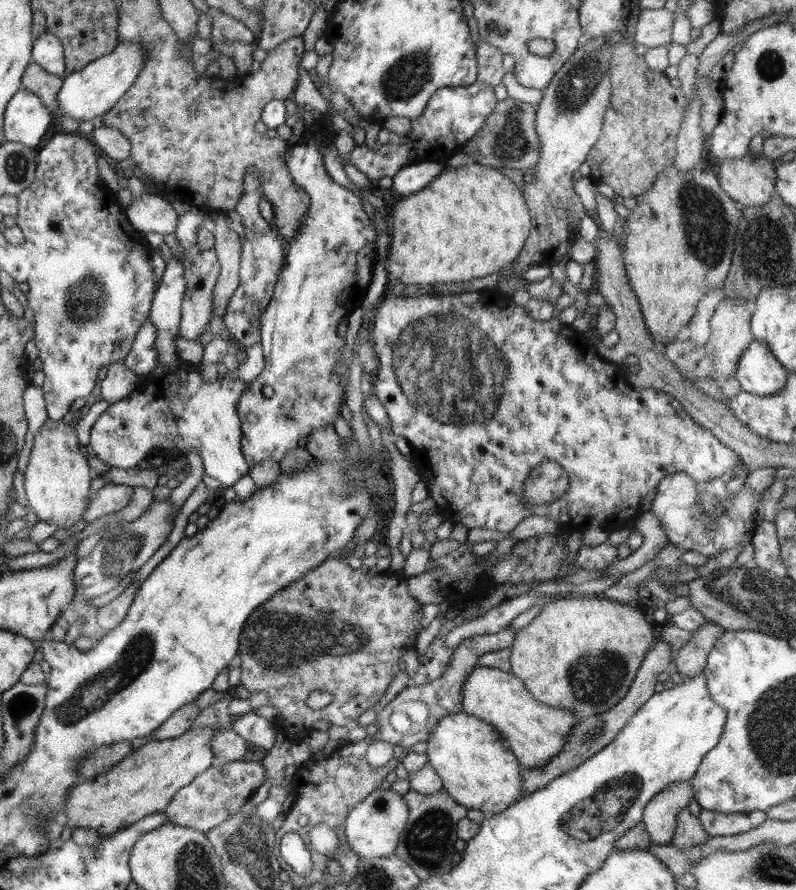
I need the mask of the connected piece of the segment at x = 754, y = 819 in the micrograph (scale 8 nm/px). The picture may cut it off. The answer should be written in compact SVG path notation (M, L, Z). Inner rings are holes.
M702 809L700 815L701 825L709 836L730 836L748 832L767 819L765 811L742 811L735 813L716 812Z

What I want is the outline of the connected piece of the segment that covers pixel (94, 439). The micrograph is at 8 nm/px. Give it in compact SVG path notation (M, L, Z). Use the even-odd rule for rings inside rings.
M177 257L168 260L152 299L149 320L156 327L158 364L135 391L112 403L100 415L90 430L89 444L104 464L125 469L146 464L153 450L186 455L194 448L202 458L204 472L220 480L224 489L233 487L251 469L241 451L241 422L237 413L238 401L249 383L226 376L214 382L205 381L200 368L180 358L175 338L180 335L183 272L181 260Z

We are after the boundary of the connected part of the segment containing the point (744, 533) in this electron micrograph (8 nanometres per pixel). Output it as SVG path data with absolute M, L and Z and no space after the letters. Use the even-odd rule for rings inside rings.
M681 471L665 476L658 483L650 512L656 516L656 520L660 520L662 532L669 544L674 544L684 552L691 550L709 558L732 548L742 549L752 544L758 506L763 494L748 495L744 489L730 494L726 479L729 478L713 478L698 483Z

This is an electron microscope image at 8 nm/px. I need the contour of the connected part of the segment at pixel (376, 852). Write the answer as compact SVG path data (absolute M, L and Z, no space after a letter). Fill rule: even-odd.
M376 789L349 812L344 828L346 840L361 861L390 856L399 843L408 817L409 808L403 796L391 789Z

